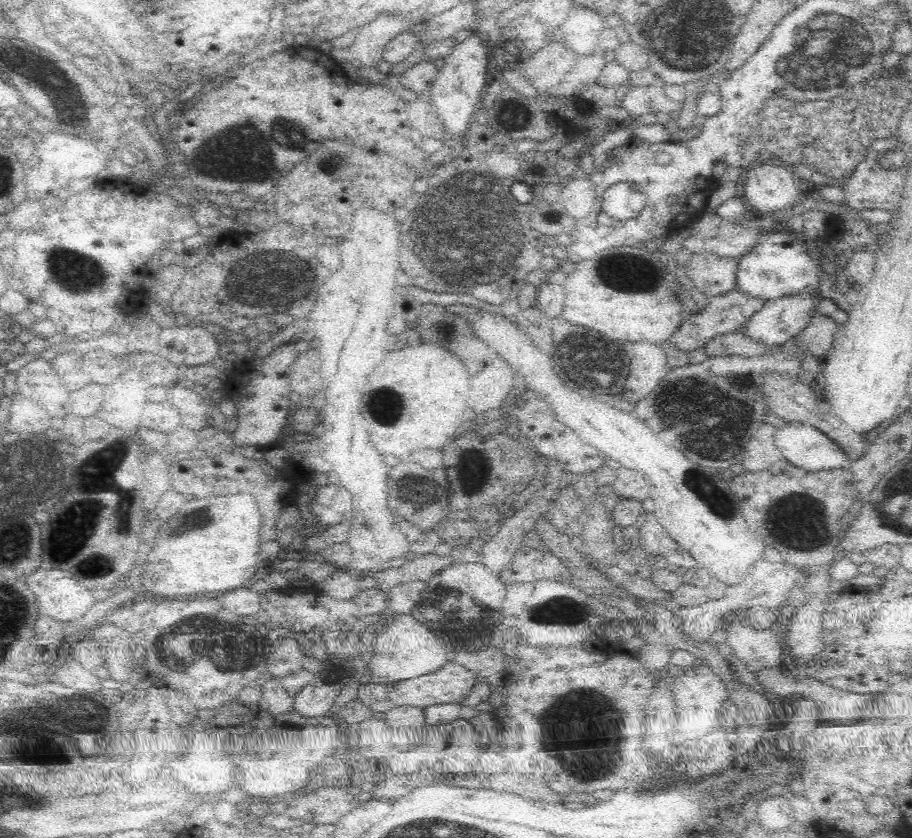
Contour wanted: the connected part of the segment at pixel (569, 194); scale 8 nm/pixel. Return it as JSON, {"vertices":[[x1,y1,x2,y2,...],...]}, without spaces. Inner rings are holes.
{"vertices":[[578,174,574,178,565,180,560,201,566,208,566,215,584,219,592,213,597,200,594,184,590,182,590,175]]}

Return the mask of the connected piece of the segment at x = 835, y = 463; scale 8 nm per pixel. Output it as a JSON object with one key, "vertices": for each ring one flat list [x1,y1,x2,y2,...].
{"vertices":[[800,421,790,422,778,427,773,434,775,447,782,453,783,460,790,466,803,472,818,472,847,466,845,454,838,448,836,440,820,432,818,429]]}

